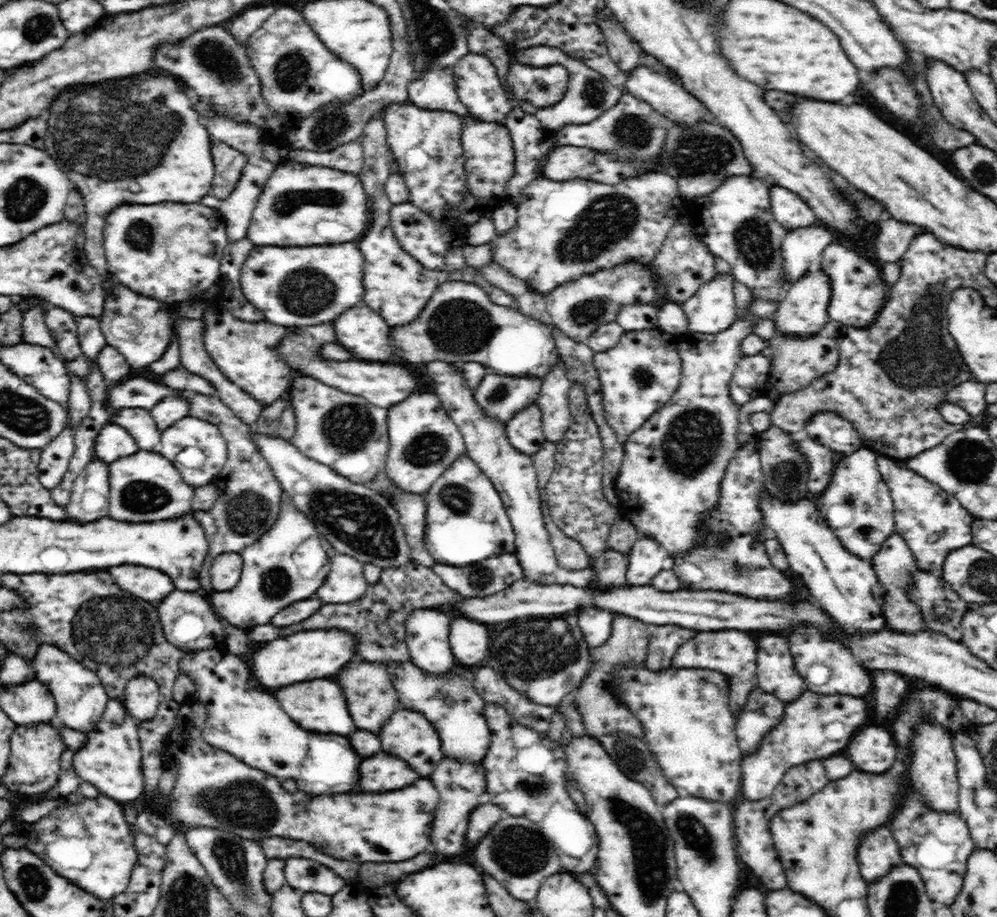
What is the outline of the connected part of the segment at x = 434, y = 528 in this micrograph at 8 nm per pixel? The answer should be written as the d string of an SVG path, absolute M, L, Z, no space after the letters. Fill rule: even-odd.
M466 454L457 458L424 493L426 528L423 544L438 564L462 567L478 560L515 552L515 532L505 504L489 476Z

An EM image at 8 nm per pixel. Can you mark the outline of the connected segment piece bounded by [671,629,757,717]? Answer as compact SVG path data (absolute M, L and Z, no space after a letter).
M720 630L702 632L678 648L671 666L682 668L702 668L721 672L729 680L729 703L734 716L738 717L746 704L750 691L757 685L757 646L755 634L741 630Z

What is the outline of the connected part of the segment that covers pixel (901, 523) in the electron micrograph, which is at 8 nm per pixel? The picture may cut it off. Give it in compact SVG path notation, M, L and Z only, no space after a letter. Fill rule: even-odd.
M877 455L876 461L894 503L895 530L904 537L908 547L914 552L920 570L929 573L940 570L943 560L952 549L971 544L973 516L955 496L918 473L898 467L896 460Z

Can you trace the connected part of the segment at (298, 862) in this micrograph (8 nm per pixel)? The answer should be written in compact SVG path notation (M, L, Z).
M287 858L284 872L287 884L302 893L326 892L326 895L333 895L348 884L329 867L309 858Z

